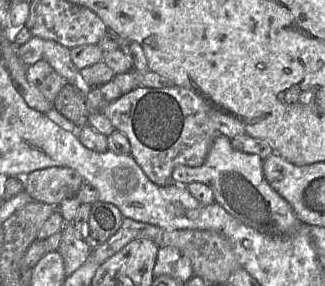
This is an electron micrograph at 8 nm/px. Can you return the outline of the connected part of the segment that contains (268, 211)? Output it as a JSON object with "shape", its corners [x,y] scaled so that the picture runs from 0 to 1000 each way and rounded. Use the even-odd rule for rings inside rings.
{"shape":[[[671,469],[622,577],[548,577],[532,594],[529,626],[554,647],[591,636],[637,647],[655,671],[662,706],[748,783],[800,815],[852,825],[898,818],[929,776],[892,713],[822,636],[806,570],[809,559],[794,542],[723,524],[698,476]]]}

